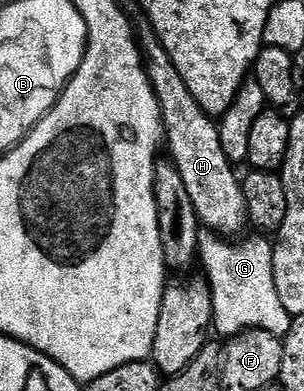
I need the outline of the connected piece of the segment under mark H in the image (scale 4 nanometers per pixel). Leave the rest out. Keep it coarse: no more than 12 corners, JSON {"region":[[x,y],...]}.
{"region":[[149,22],[136,36],[199,221],[248,228],[215,117],[192,98]]}

